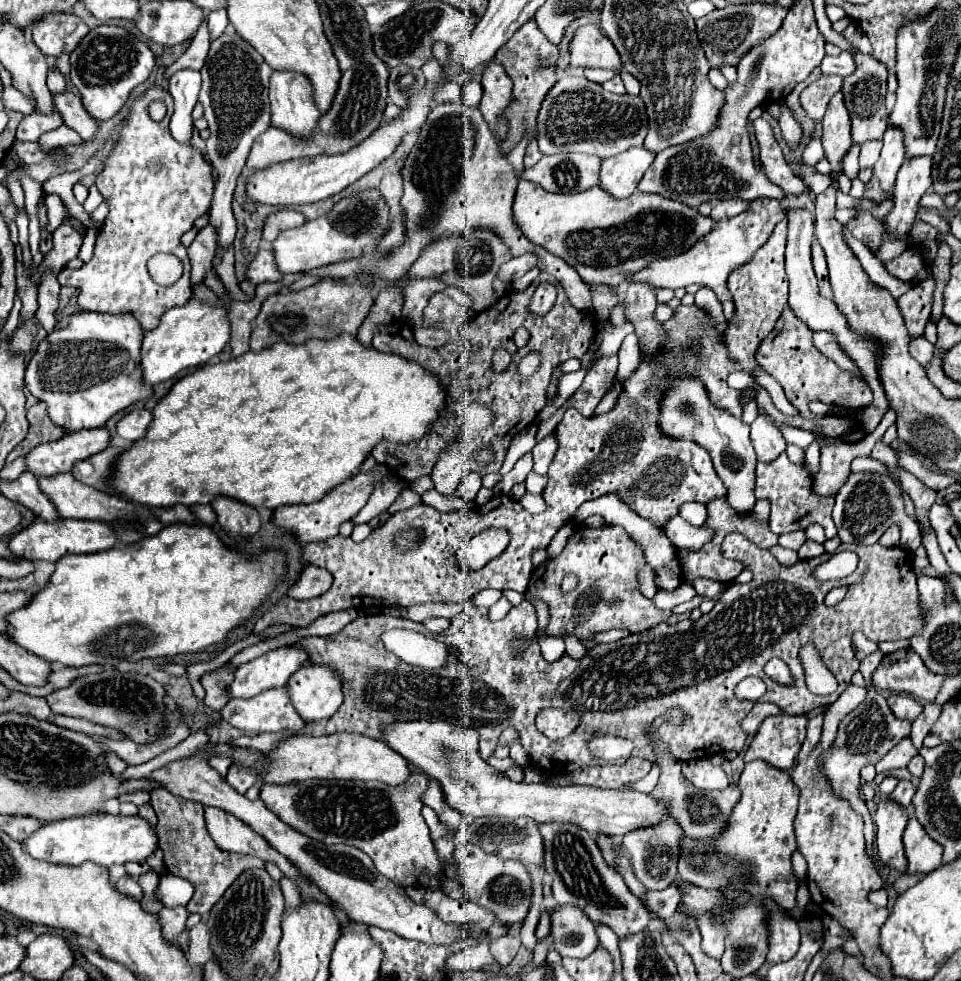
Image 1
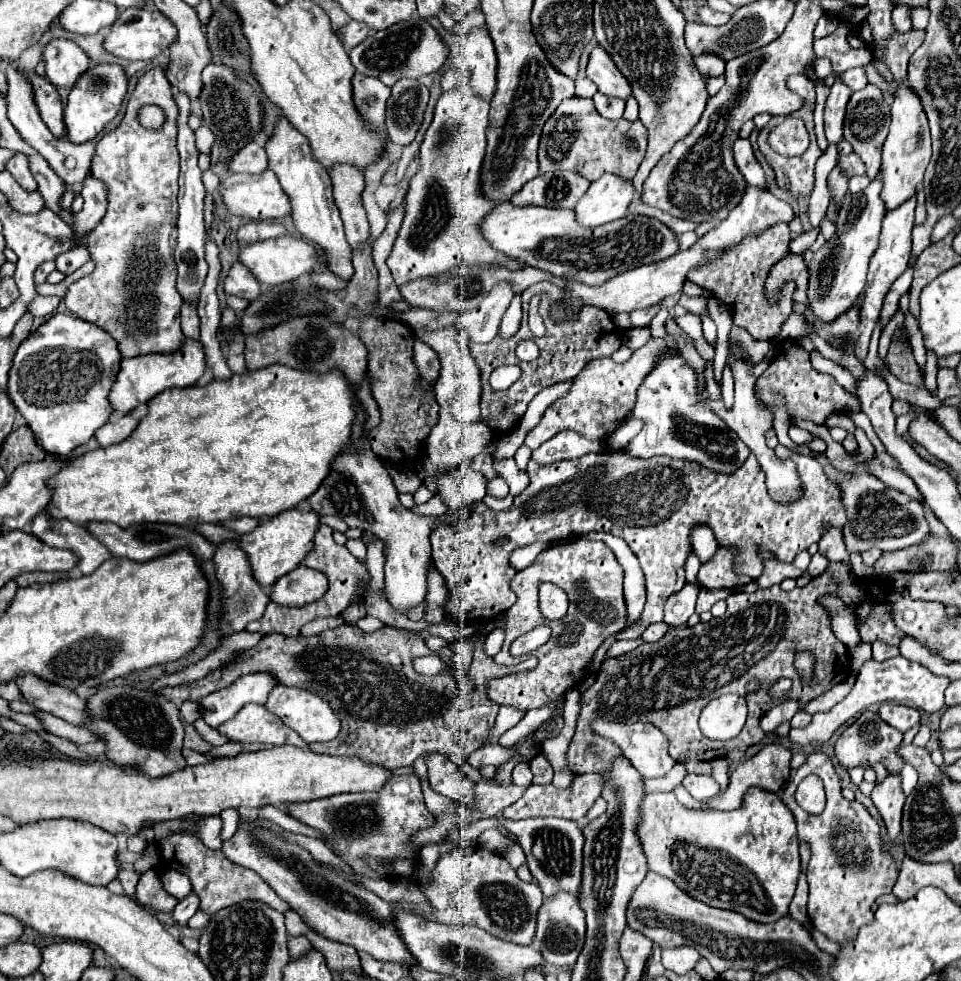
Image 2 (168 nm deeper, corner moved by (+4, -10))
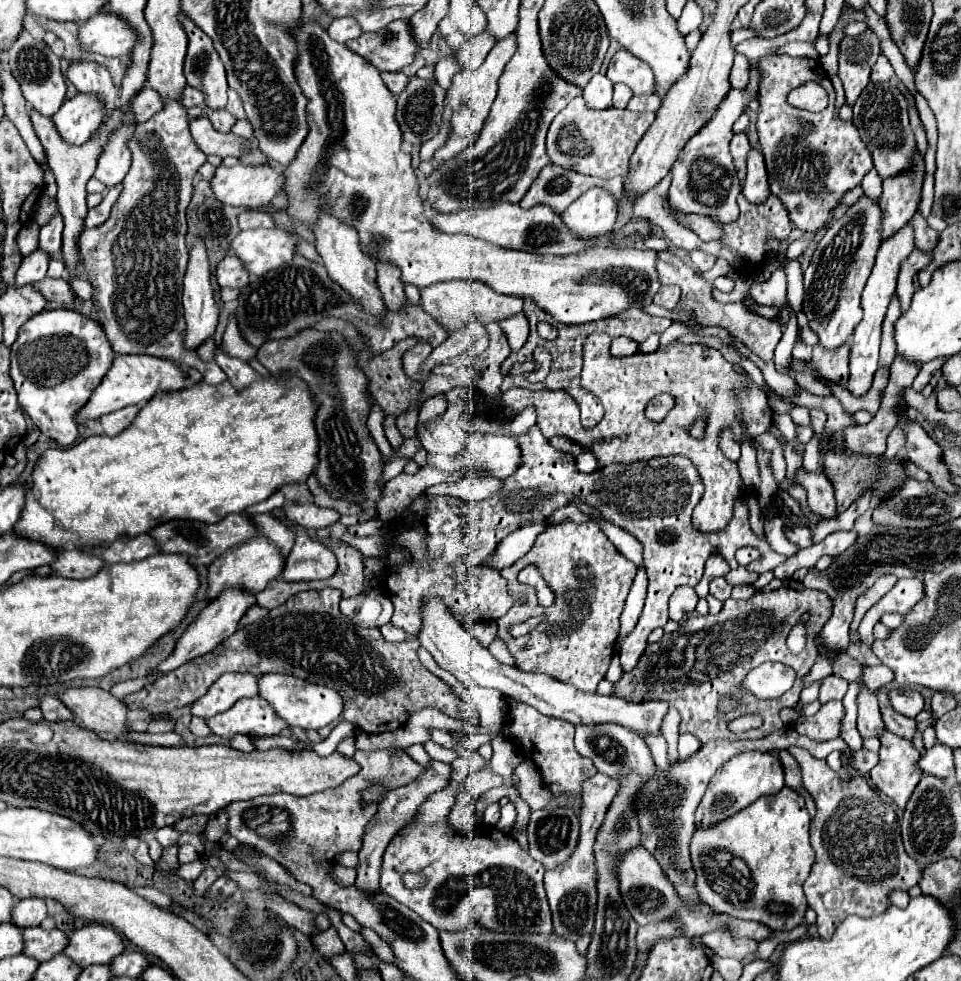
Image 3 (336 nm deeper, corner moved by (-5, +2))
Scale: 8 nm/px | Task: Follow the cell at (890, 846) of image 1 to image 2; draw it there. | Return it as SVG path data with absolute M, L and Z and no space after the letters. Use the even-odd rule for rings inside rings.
M889 772L883 782L875 784L871 792L871 800L877 806L879 814L883 816L889 838L895 838L901 830L901 816L903 816L901 812L905 804L905 794L901 790L901 776Z

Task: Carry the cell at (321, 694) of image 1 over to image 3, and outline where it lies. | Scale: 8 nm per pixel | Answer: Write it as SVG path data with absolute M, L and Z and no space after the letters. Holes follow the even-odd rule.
M264 674L258 680L258 688L260 688L258 694L262 698L266 698L274 706L276 714L280 714L290 726L318 730L318 728L328 726L330 722L338 720L342 714L344 704L342 704L340 694L336 694L336 690L304 682L302 678L292 678L286 674Z

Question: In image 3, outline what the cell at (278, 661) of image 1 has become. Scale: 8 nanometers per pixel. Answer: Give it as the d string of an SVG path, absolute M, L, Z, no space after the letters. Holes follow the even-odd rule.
M224 674L208 692L192 704L192 714L200 718L212 718L226 712L240 698L250 698L258 694L258 676L252 674Z

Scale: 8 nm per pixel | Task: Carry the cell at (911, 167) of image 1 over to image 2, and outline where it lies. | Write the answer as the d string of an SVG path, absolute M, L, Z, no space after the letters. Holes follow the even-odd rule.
M911 198L911 202L903 202L903 206L899 206L899 210L893 210L891 214L885 216L883 220L883 230L881 230L881 240L879 240L879 248L875 252L875 256L871 258L869 264L869 272L867 272L867 288L859 306L859 334L855 338L855 356L863 362L869 350L869 340L873 334L873 328L879 320L879 312L883 306L883 300L891 288L891 284L905 272L909 256L911 256L911 228L913 228L913 220L915 220L915 198Z

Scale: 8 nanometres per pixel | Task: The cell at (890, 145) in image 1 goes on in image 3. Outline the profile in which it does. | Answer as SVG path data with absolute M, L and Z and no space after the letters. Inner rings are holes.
M864 194L842 218L832 220L828 234L816 244L810 266L804 272L804 312L810 320L810 328L820 336L820 344L828 350L848 342L862 318L860 296L868 274L872 272L872 262L880 242L880 204Z

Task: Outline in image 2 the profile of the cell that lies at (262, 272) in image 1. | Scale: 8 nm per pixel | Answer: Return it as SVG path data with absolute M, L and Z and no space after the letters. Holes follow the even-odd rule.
M235 262L227 272L227 278L223 282L223 292L227 296L239 296L239 298L251 300L259 296L261 288L259 288L259 282L255 282L255 278L247 274L247 268L241 262Z

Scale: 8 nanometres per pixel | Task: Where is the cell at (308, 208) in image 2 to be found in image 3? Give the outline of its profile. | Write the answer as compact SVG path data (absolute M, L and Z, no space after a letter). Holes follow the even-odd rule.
M322 210L320 212L320 222L312 226L316 234L316 250L324 260L324 266L328 270L328 276L338 282L346 292L354 296L356 302L360 302L370 314L382 314L384 312L384 302L382 294L376 286L376 268L374 262L360 250L360 236L352 226L346 222L340 222L340 218L334 218L332 210Z

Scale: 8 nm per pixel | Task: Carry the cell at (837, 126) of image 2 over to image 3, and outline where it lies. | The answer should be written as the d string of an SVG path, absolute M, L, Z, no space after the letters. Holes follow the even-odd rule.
M872 30L850 38L844 36L840 42L840 70L838 76L844 84L846 102L852 106L860 92L866 88L870 80L870 70L880 54L878 36Z

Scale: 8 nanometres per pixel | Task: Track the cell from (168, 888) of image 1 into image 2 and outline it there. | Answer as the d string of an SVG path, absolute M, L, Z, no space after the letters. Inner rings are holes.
M167 870L161 874L161 882L165 886L165 890L169 894L173 894L175 898L185 898L191 892L191 882L187 878L187 874L177 872L177 870Z

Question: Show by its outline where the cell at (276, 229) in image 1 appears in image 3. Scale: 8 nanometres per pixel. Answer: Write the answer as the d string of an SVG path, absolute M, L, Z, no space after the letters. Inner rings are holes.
M246 210L238 216L238 226L240 230L250 230L250 228L272 228L276 226L276 220L270 212L264 210Z

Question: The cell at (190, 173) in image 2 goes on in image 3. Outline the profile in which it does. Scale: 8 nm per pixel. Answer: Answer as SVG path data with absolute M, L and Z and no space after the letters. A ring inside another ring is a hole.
M196 236L190 248L188 270L184 274L184 314L186 314L186 346L198 348L206 338L210 338L218 324L218 306L214 300L214 286L212 286L212 270L208 262L208 250L204 240Z

